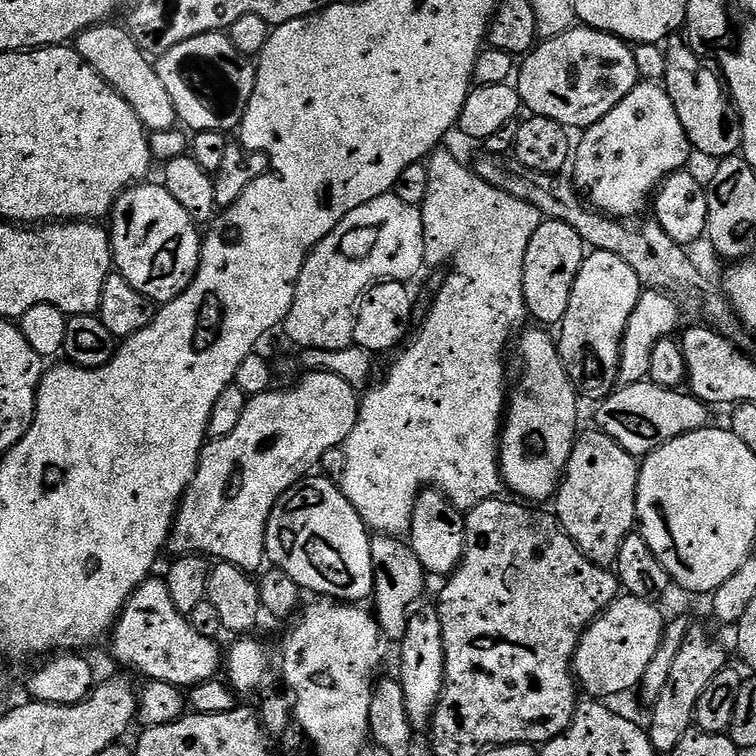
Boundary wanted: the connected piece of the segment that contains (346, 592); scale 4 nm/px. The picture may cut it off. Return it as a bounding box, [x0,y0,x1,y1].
[266,474,374,605]

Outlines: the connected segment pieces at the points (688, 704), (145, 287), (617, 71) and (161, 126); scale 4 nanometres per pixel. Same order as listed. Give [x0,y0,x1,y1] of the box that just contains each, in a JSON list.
[[646,626,729,754],[110,183,202,305],[514,26,640,130],[74,22,178,132]]

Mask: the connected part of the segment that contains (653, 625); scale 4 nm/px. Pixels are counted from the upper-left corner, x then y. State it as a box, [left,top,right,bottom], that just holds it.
[572,594,666,698]

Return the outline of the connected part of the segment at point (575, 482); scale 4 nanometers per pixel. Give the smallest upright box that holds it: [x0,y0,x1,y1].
[554,430,640,569]

